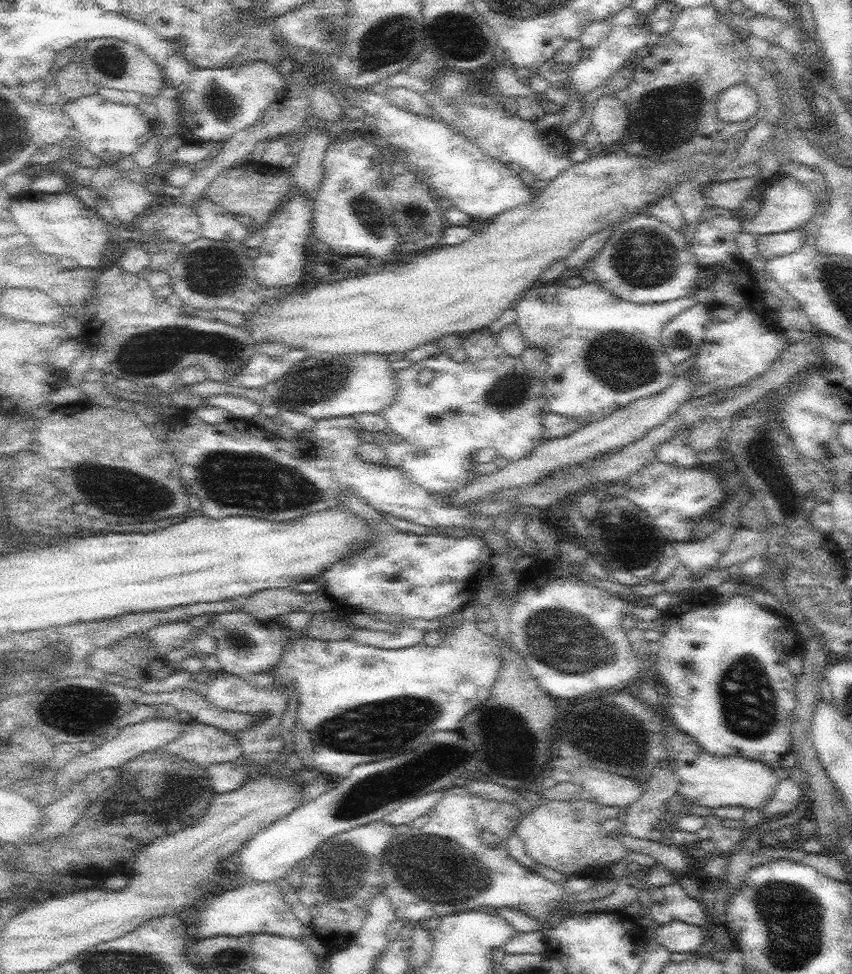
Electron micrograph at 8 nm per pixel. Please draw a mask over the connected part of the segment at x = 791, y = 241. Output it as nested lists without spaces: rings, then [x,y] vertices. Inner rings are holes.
[[[804,229],[780,232],[780,234],[766,234],[757,237],[757,250],[766,260],[772,260],[785,254],[794,252],[804,244],[806,231]]]

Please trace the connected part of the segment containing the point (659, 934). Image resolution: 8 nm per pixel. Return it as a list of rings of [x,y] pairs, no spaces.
[[[675,920],[659,926],[656,929],[656,938],[663,947],[672,952],[694,952],[694,950],[699,952],[700,950],[705,950],[702,945],[705,942],[704,930],[700,926],[691,925],[681,920]]]

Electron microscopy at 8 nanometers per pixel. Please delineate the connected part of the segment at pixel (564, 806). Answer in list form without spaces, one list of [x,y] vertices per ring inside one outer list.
[[[586,795],[572,802],[550,800],[524,814],[514,833],[524,842],[526,853],[535,865],[544,865],[566,876],[582,872],[602,877],[599,870],[604,865],[616,867],[620,859],[627,856],[620,834],[606,828],[608,818],[616,818],[620,812],[622,807],[608,808]]]

